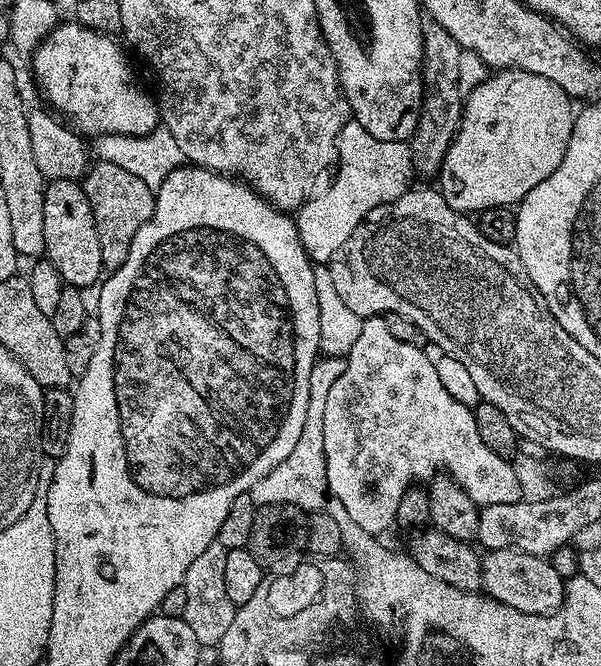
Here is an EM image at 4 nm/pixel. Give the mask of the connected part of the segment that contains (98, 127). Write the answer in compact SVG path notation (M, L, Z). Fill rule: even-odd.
M60 22L31 54L31 72L39 91L53 104L61 117L85 138L98 136L145 136L161 123L157 101L152 100L136 85L128 69L129 53L115 44L111 35L95 32L75 22Z

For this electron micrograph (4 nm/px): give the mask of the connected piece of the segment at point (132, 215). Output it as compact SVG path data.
M100 160L93 163L82 177L82 187L86 198L90 202L90 210L94 210L94 226L98 230L98 246L102 249L102 262L109 273L114 273L126 262L126 254L130 250L130 242L134 242L134 234L146 226L146 222L151 220L156 205L156 192L142 178L137 178L127 170L122 170L122 166L114 166L114 162Z

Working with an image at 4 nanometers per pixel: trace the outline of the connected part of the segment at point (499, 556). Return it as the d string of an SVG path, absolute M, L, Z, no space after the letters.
M493 548L483 553L480 578L487 595L522 614L548 616L564 604L565 577L554 570L551 559L543 556L526 554L517 548Z

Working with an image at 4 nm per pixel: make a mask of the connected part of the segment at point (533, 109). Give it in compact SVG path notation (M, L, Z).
M505 68L489 74L473 92L467 93L460 128L440 169L438 187L456 212L479 214L487 208L519 205L538 182L546 182L562 162L570 142L574 119L573 101L550 78L521 68Z

